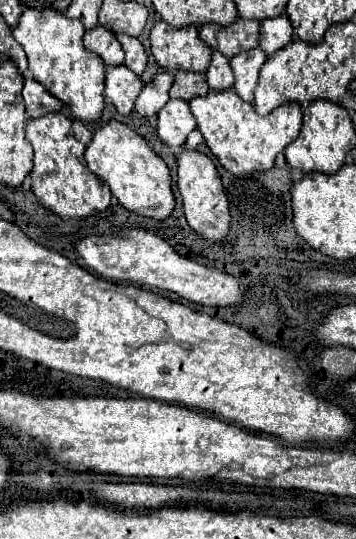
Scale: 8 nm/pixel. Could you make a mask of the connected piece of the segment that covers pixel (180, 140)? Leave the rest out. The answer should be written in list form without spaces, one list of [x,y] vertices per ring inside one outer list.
[[[171,98],[157,116],[157,134],[171,148],[179,148],[181,144],[185,144],[189,132],[195,128],[195,116],[191,114],[189,102],[179,98]]]

